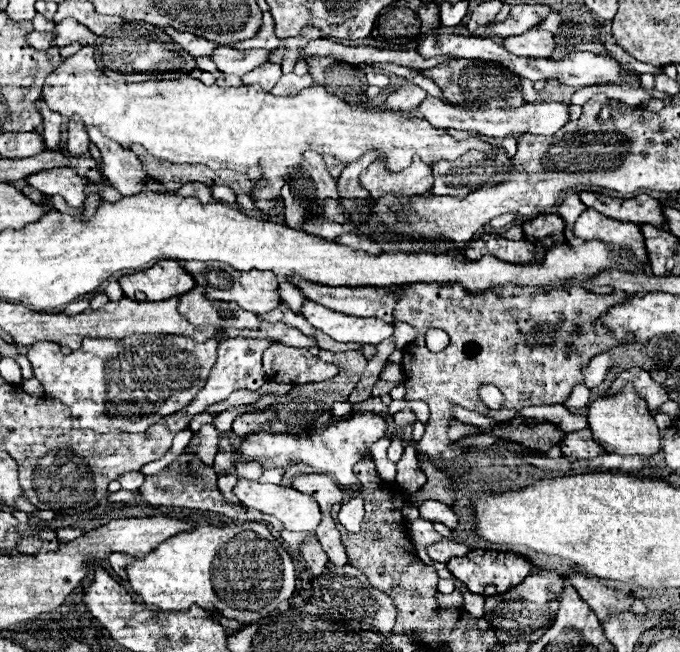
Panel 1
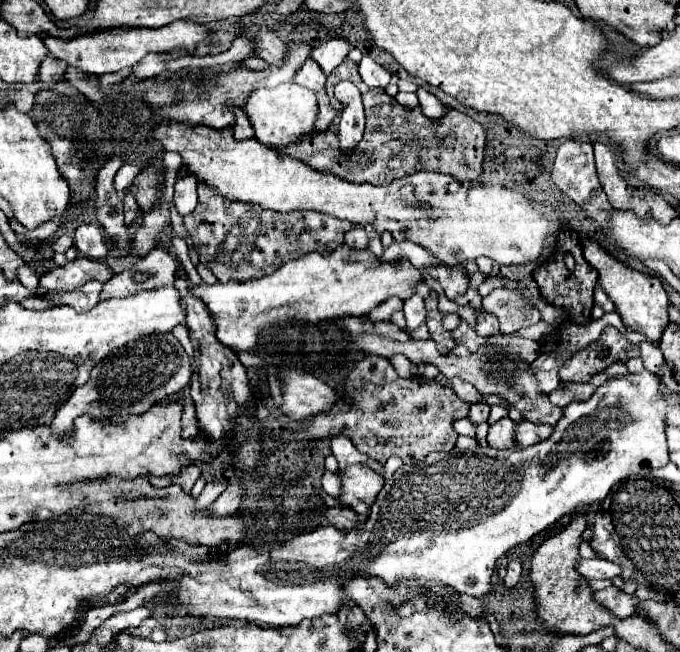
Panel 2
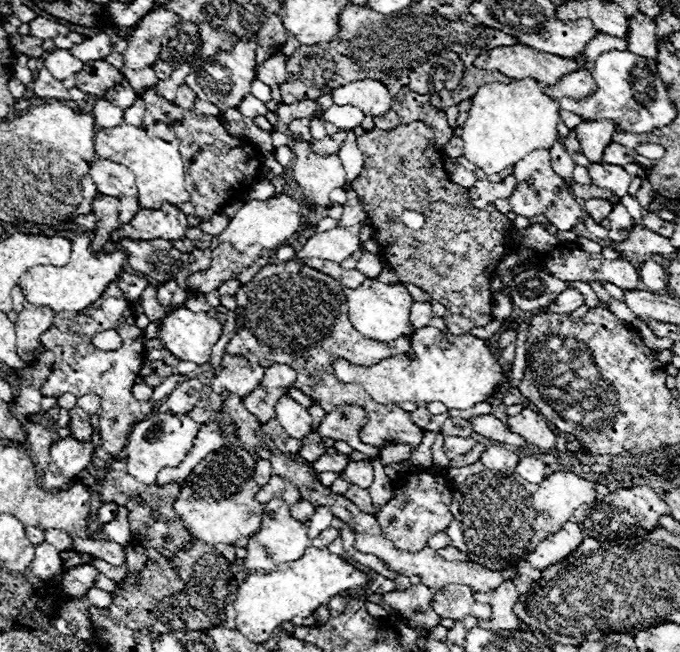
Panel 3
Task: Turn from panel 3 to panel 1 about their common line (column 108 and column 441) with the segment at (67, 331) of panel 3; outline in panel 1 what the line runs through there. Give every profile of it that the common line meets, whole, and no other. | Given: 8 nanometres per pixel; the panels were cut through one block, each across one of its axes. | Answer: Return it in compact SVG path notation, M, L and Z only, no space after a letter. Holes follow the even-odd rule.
M420 284L408 286L398 296L394 306L394 318L414 326L420 334L416 340L404 348L402 368L406 374L406 396L404 400L424 400L430 406L430 420L426 424L426 432L422 440L416 444L418 454L434 460L450 460L462 454L466 448L448 446L446 422L452 420L452 404L474 410L478 414L486 414L484 402L478 398L478 388L484 384L494 384L504 394L504 408L526 408L526 406L542 406L542 404L562 404L572 388L582 382L580 368L596 354L608 352L608 348L618 346L616 338L612 338L604 326L600 326L598 316L608 312L614 304L620 304L628 298L628 294L594 294L576 284L553 286L517 286L513 284L492 286L478 294L472 294L460 284L454 286L436 286L436 284ZM430 328L442 328L450 336L448 348L442 352L430 352L424 342L424 334ZM572 344L578 354L566 356L566 346Z

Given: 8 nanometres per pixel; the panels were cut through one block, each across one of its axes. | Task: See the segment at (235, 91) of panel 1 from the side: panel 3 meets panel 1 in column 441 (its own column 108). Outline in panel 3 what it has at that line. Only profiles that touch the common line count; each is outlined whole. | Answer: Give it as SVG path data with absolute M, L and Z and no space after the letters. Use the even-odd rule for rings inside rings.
M122 124L116 128L104 128L94 136L94 150L100 158L124 164L136 176L140 208L160 208L162 202L188 202L190 196L184 188L184 166L178 152L178 142L164 142L160 138L150 138L144 128L132 124Z

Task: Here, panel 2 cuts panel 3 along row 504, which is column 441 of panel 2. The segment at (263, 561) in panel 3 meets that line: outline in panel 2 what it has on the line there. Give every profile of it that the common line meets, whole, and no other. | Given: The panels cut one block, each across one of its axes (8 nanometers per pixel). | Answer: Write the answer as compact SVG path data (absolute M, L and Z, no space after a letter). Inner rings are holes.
M436 264L432 268L428 268L428 274L440 282L444 294L448 296L448 300L454 300L460 294L466 294L468 290L468 272L464 266L444 266L444 264Z

